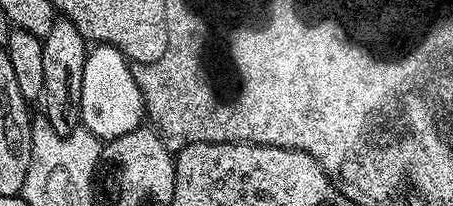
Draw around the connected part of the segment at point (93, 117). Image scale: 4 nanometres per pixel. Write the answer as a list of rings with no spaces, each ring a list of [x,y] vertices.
[[[96,44],[85,59],[85,76],[81,83],[82,128],[106,143],[140,128],[145,121],[143,92],[135,81],[132,62],[112,45]]]

